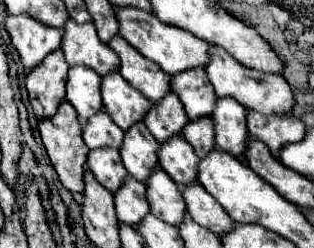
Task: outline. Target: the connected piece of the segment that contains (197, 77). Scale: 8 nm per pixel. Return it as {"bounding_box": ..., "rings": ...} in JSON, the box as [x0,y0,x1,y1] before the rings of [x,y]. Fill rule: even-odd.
{"bounding_box":[171,69,217,121],"rings":[[[191,69],[171,77],[171,91],[177,93],[191,121],[213,115],[217,97],[203,69]]]}

